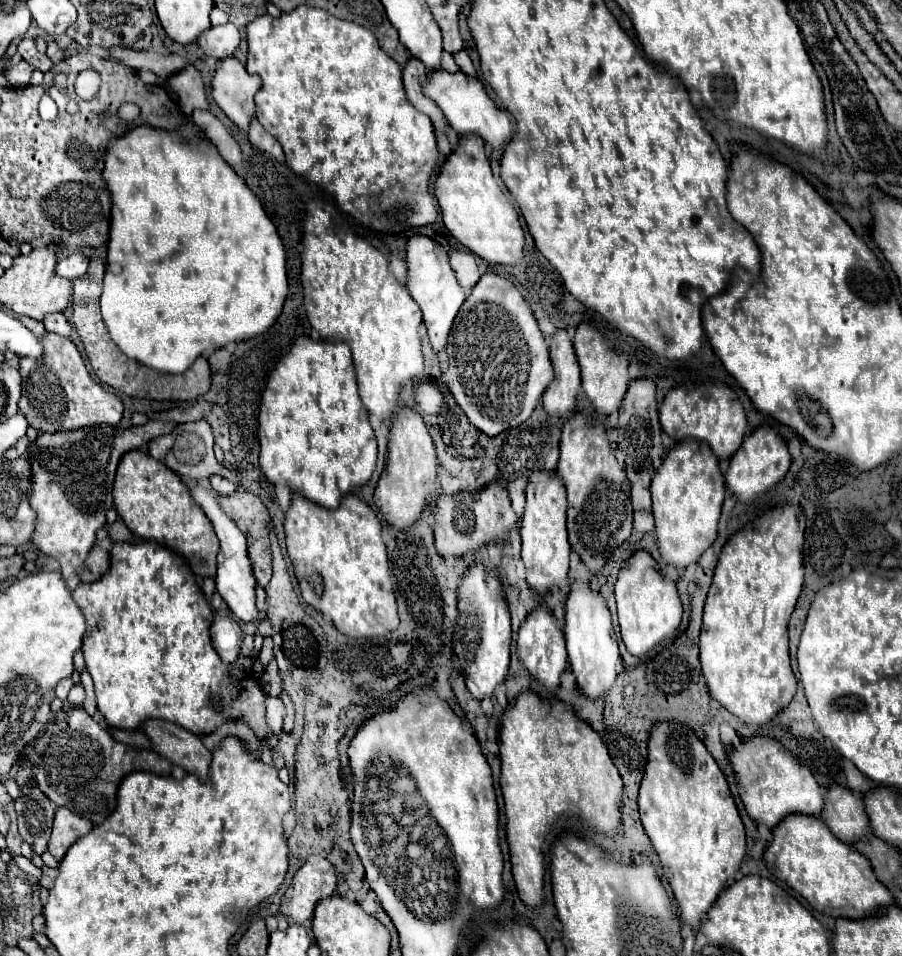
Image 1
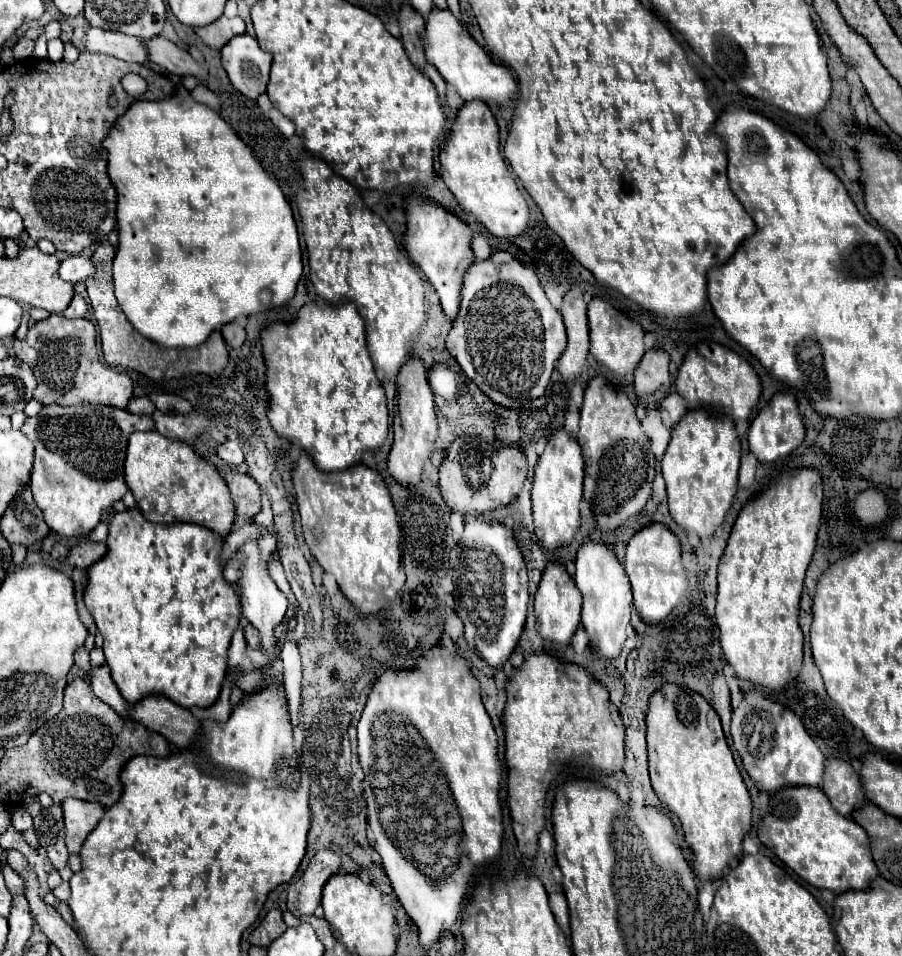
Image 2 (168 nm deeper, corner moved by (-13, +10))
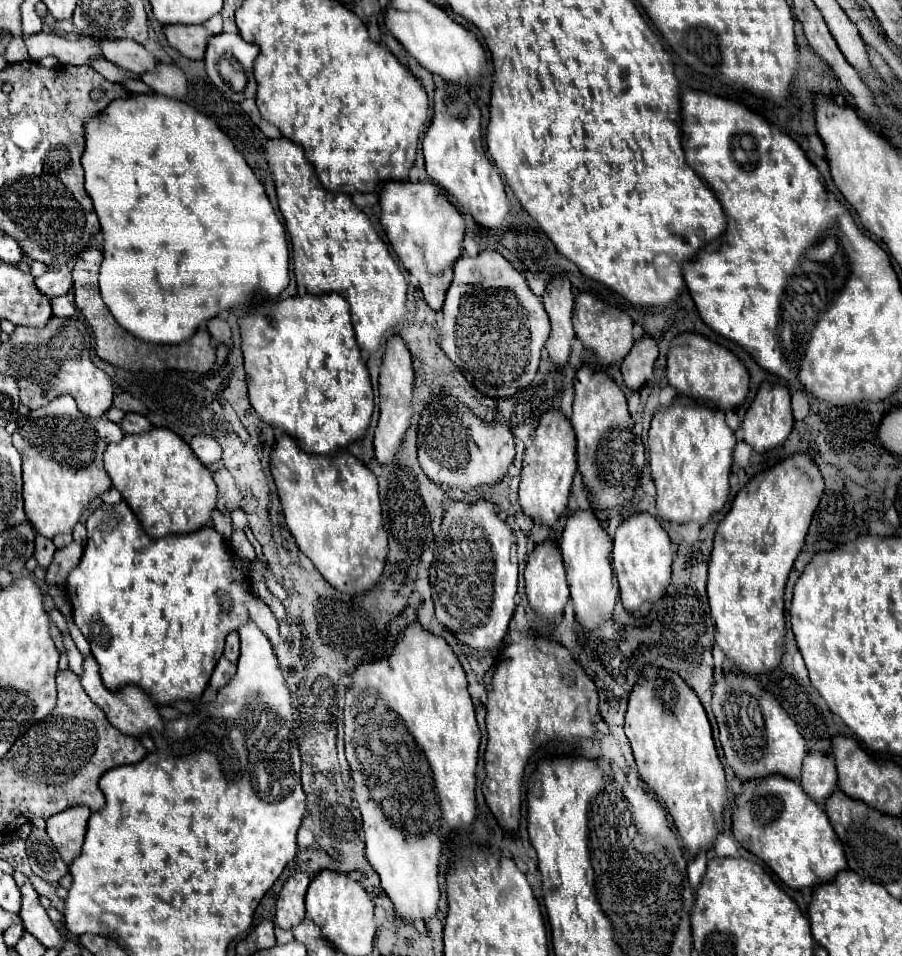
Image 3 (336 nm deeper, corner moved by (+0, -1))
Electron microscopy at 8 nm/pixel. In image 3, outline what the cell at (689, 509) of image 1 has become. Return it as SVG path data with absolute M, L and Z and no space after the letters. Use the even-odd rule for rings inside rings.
M672 404L668 408L660 408L650 426L650 444L648 444L648 458L652 468L652 480L658 494L656 494L656 510L658 516L666 522L676 524L690 524L696 522L704 526L712 514L720 512L728 500L728 476L732 466L732 450L736 446L736 436L728 428L724 420L724 412L718 408L708 408L704 404Z

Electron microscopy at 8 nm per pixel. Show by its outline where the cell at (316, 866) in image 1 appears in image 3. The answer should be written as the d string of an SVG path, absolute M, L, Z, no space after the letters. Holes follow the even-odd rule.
M296 872L288 878L282 892L278 894L276 902L276 924L284 930L290 930L292 926L300 924L306 916L304 910L304 896L310 886L310 874Z

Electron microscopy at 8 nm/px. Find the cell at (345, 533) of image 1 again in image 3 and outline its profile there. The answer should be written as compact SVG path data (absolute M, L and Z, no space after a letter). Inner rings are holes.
M286 434L280 436L276 448L272 450L270 468L282 502L286 526L294 536L300 552L312 560L312 564L324 576L324 580L332 588L338 588L338 592L350 592L354 596L372 590L382 578L388 556L388 538L382 526L382 506L378 498L376 476L348 450L340 450L332 458L310 456L298 450L298 444L290 440L290 436Z

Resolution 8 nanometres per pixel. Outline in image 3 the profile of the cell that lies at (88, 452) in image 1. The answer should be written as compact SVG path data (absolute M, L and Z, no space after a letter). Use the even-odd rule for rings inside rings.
M68 394L32 410L28 416L20 416L16 424L12 444L22 456L26 518L38 534L50 540L56 534L70 534L88 504L112 488L102 466L102 454L110 442L120 442L124 432L104 416L82 416L74 398Z

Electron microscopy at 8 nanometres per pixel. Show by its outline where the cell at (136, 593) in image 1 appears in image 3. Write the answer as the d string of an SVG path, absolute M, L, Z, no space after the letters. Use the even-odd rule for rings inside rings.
M118 502L114 506L104 504L102 508L92 512L90 518L86 520L86 530L88 530L88 542L86 542L82 560L68 576L68 598L72 602L74 622L80 628L80 632L84 634L84 638L88 640L88 644L92 648L92 656L96 658L96 662L100 666L100 678L102 678L104 686L114 692L114 690L120 690L128 684L136 684L142 690L146 690L148 696L154 698L158 704L172 704L172 702L178 702L178 700L198 700L200 694L204 692L204 688L208 686L208 680L214 672L214 666L216 666L218 658L224 652L226 636L232 630L238 630L248 620L248 610L244 606L244 598L250 596L248 576L244 576L242 572L238 572L232 566L232 558L228 554L228 548L226 548L222 536L212 526L206 526L206 528L194 532L194 534L180 534L180 536L166 536L166 538L150 540L144 534L142 526L138 524L136 516L132 514L132 510L128 508L126 502Z

